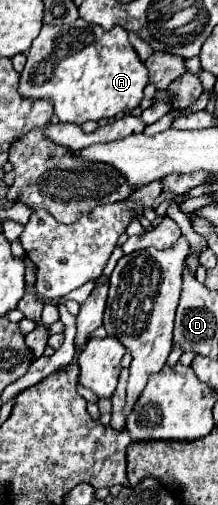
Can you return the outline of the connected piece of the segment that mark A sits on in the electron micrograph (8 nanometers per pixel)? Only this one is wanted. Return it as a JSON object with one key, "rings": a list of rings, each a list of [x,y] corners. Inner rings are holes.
{"rings":[[[78,19],[72,27],[42,27],[28,51],[18,91],[30,99],[52,101],[60,121],[82,125],[86,121],[130,113],[140,105],[146,85],[148,69],[122,27],[104,31],[102,27]]]}

